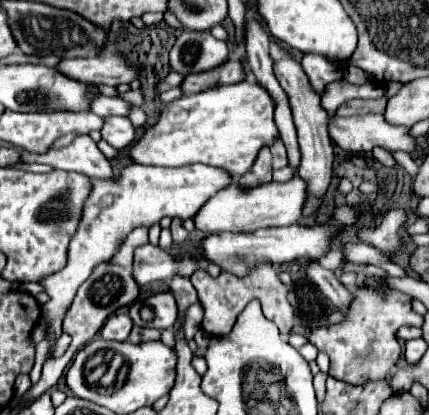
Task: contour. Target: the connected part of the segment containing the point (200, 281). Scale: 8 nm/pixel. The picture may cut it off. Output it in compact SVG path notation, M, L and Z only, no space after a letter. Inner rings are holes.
M258 267L258 271L254 271L254 275L248 275L246 279L238 279L236 275L226 275L226 273L212 279L206 271L198 271L196 275L192 275L192 285L196 287L200 305L204 309L202 329L212 337L226 335L234 327L238 313L244 311L244 307L252 299L260 299L266 319L274 321L278 325L280 333L288 333L292 329L294 311L292 311L290 303L286 301L286 285L280 283L276 267Z

